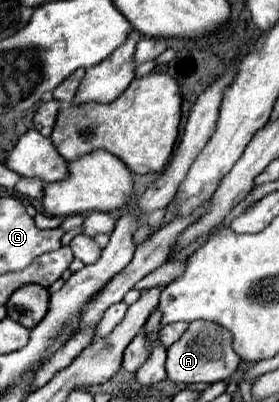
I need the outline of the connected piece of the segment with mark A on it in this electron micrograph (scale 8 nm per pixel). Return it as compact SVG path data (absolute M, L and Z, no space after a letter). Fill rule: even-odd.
M196 320L184 332L184 336L168 348L166 358L166 378L172 382L192 384L192 382L206 382L214 384L220 380L228 380L240 364L238 354L232 350L232 334L218 324Z

